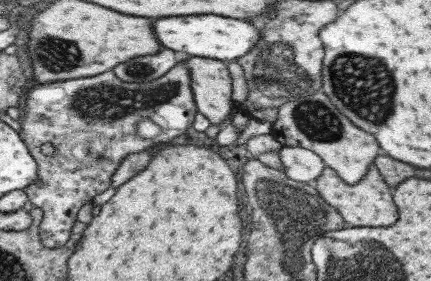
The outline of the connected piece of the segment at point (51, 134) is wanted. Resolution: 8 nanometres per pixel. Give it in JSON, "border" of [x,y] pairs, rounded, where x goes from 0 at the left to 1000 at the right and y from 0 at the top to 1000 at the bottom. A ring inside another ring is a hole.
{"border":[[[422,217],[381,274],[357,288],[334,288],[334,295],[297,295],[283,288],[262,253],[248,253],[223,274],[88,299],[84,317],[65,331],[65,374],[53,388],[58,409],[44,434],[46,484],[65,512],[74,555],[84,562],[90,587],[90,648],[58,676],[79,737],[102,747],[93,843],[114,886],[148,883],[148,872],[165,854],[186,737],[260,665],[260,630],[267,630],[269,605],[292,555],[427,480],[450,445],[450,423],[462,399],[452,331],[445,320],[445,263],[432,221]],[[325,423],[362,431],[381,473],[371,473],[362,495],[334,495],[316,480]],[[102,509],[118,509],[128,527],[125,544],[118,552],[95,544],[93,516]]]}

